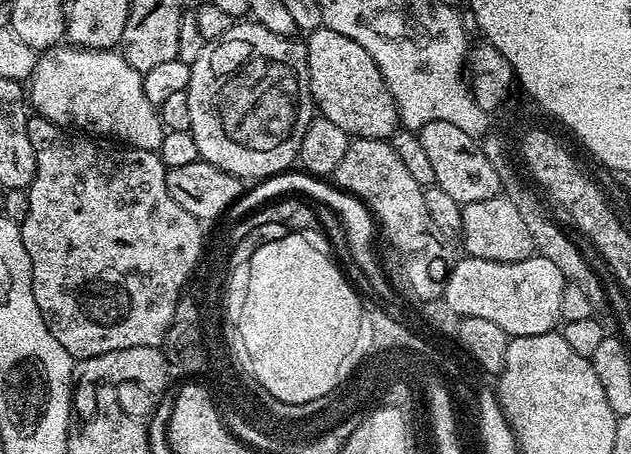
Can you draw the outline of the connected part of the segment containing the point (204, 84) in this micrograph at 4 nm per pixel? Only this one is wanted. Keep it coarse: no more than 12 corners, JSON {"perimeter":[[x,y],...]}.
{"perimeter":[[234,23],[186,90],[201,161],[297,164],[314,116],[303,40]]}

